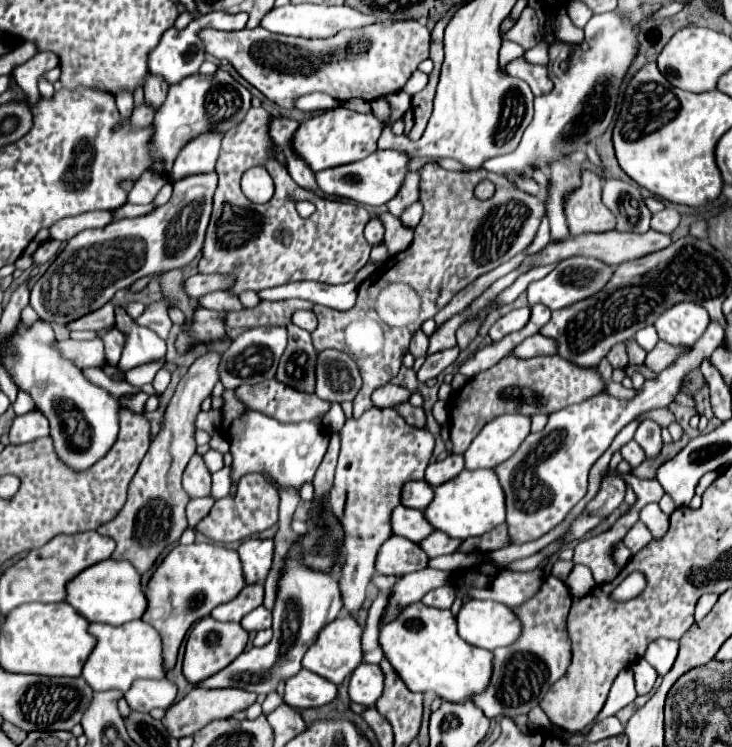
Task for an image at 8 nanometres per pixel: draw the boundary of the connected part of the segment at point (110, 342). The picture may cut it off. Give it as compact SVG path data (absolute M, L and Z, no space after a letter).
M109 327L103 335L103 343L105 343L105 361L109 363L109 367L117 367L125 345L125 333L119 331L117 327Z

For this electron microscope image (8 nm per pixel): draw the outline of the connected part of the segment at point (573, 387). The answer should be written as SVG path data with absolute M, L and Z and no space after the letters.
M505 355L497 365L469 379L459 391L453 391L453 397L447 401L453 453L465 453L479 431L495 417L507 413L521 413L527 417L537 413L551 415L559 409L565 409L567 405L583 403L599 393L605 393L605 387L607 383L603 381L599 369L579 367L561 355L531 359Z

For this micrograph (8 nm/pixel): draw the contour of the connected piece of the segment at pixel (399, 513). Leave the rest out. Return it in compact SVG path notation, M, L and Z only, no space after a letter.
M395 507L393 515L391 515L391 527L393 533L405 539L411 539L415 543L423 541L425 537L429 537L435 529L433 525L429 525L429 521L425 521L425 513L419 509L409 509L409 507Z

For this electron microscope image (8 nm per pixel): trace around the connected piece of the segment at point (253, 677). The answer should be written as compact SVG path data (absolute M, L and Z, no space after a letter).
M295 545L289 553L289 559L283 567L281 577L281 591L277 593L277 607L273 609L273 639L265 647L251 647L249 651L243 651L225 671L219 671L213 675L213 679L207 679L205 683L199 683L199 687L217 689L217 687L237 687L263 693L275 691L279 683L289 681L293 675L297 675L303 665L301 659L305 651L313 645L313 639L317 639L317 633L337 619L341 611L341 593L337 585L335 575L321 575L311 569L307 569L299 555L299 545Z

